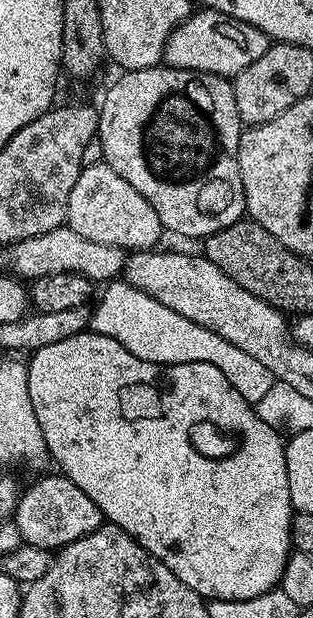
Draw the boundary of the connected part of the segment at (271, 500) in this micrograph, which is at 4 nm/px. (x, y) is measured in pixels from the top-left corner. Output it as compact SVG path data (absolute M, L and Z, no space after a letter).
M85 329L79 331L77 335L71 335L66 341L58 341L55 345L46 345L46 349L38 349L31 352L26 366L29 377L30 399L33 401L34 413L37 414L38 425L42 429L42 437L45 438L47 454L57 463L59 474L64 475L98 509L104 514L105 520L111 526L120 527L142 549L146 549L182 585L190 585L194 593L198 593L206 601L213 599L225 599L226 601L246 601L250 597L258 597L262 593L273 590L279 584L284 575L284 566L288 560L292 546L292 508L290 497L290 482L287 481L287 467L285 451L285 440L281 432L276 431L262 417L258 417L255 406L247 403L226 381L226 373L222 369L214 369L212 363L194 361L193 363L183 363L182 365L162 365L161 363L151 363L142 361L142 357L134 357L130 349L122 349L114 337L100 335L94 330Z

